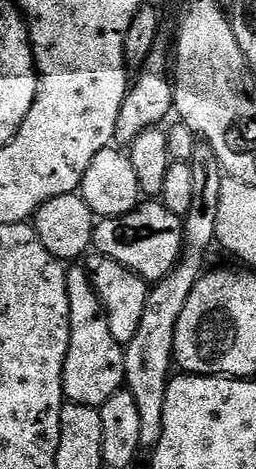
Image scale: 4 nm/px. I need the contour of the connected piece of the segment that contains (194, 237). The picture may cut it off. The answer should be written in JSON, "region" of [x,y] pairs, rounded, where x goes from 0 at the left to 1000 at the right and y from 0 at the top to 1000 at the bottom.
{"region":[[[797,305],[758,307],[746,350],[762,373],[762,409],[746,450],[730,450],[715,467],[723,527],[707,533],[691,567],[586,614],[574,655],[559,655],[559,680],[543,680],[543,697],[527,704],[527,723],[484,738],[484,827],[527,849],[547,896],[543,936],[566,962],[609,957],[637,928],[637,859],[652,859],[652,825],[684,787],[676,742],[699,672],[715,672],[715,655],[730,655],[730,638],[746,638],[762,603],[805,580],[801,537],[836,529],[848,512],[840,467],[855,467],[855,399],[871,375],[863,350],[840,322],[824,322],[824,313]]]}

